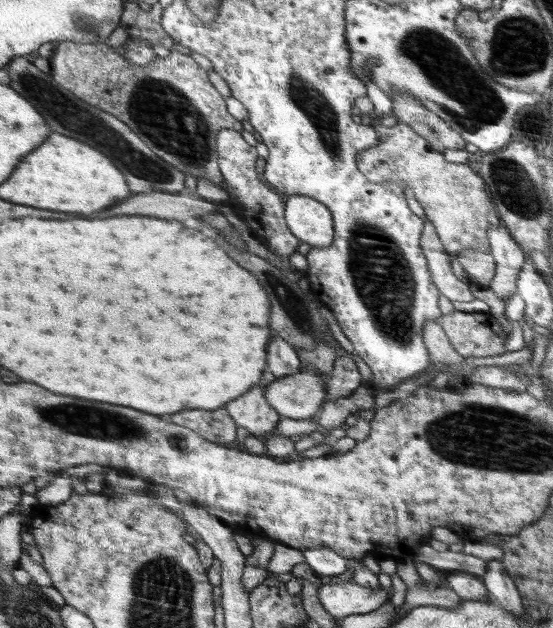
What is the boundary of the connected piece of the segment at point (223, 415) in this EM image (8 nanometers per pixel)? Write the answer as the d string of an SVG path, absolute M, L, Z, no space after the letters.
M226 407L210 411L182 411L172 415L172 419L174 424L190 428L207 440L222 445L234 441L239 428Z

